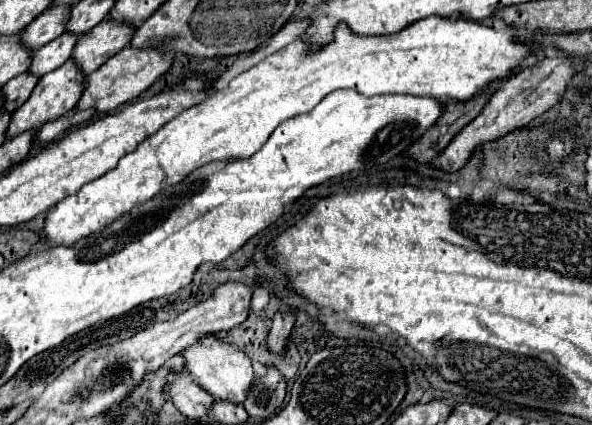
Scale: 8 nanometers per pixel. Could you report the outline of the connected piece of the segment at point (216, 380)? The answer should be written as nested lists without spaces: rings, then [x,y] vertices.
[[[215,340],[213,346],[189,346],[185,352],[181,352],[181,356],[185,358],[185,366],[187,370],[197,378],[199,386],[203,386],[209,394],[213,394],[217,400],[225,400],[225,402],[235,402],[235,404],[243,404],[253,380],[255,380],[255,372],[251,366],[251,360],[235,346],[223,344],[221,340]]]

